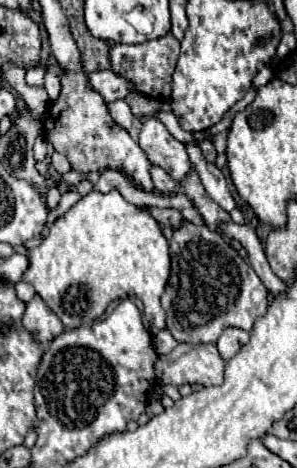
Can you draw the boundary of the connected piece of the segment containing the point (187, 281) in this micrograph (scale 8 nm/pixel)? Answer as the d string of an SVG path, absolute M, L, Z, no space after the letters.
M189 222L187 226L173 230L169 248L171 276L161 296L161 304L167 314L167 330L173 338L187 344L215 344L229 326L251 332L255 320L267 312L269 294L231 244L219 232Z

